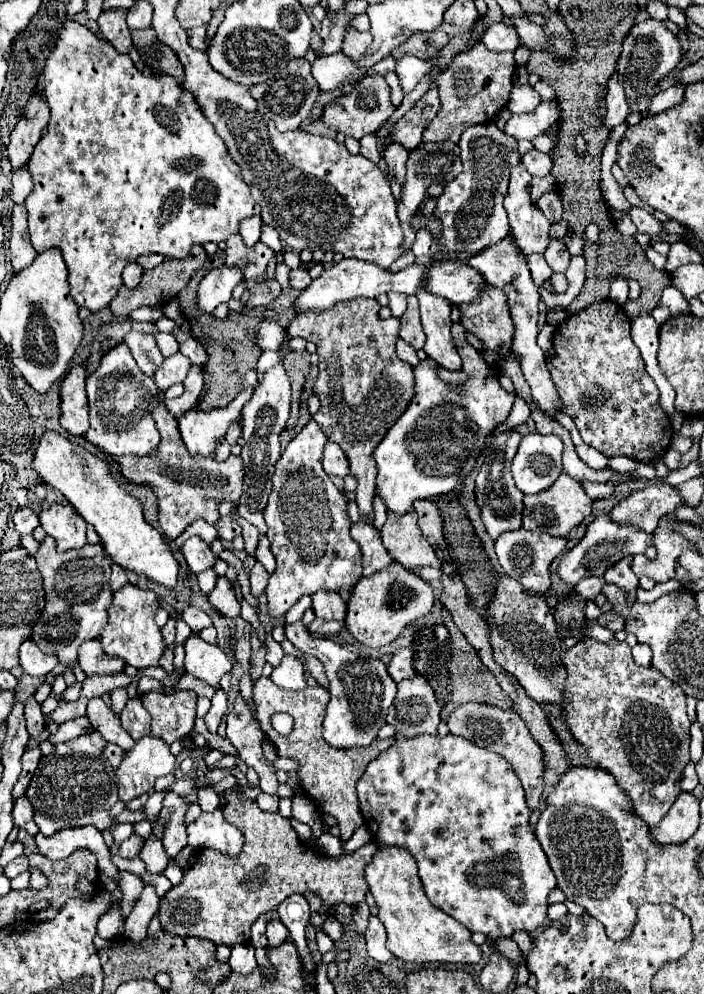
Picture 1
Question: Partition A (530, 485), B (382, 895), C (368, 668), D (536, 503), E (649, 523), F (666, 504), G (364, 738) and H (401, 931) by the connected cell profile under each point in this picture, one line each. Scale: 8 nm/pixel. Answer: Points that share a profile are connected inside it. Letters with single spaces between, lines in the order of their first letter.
A
B H
C G
D
E F

